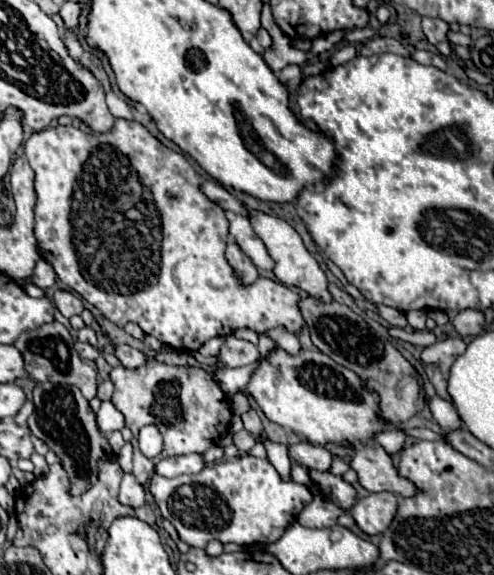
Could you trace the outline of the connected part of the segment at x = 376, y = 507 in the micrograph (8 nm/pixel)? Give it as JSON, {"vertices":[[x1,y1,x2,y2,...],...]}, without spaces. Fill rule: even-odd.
{"vertices":[[371,493,359,499,347,513,355,519,357,527,367,535,383,533,397,511,397,497,393,493]]}

